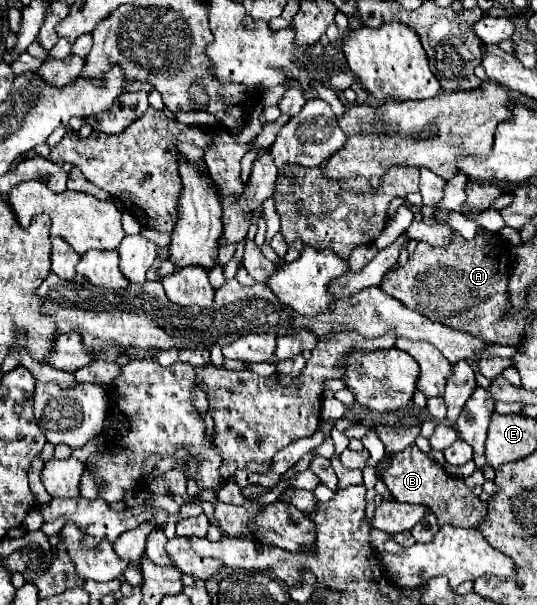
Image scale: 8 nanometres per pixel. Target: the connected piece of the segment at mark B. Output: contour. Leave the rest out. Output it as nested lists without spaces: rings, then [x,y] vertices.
[[[408,446],[404,452],[398,452],[392,456],[390,466],[384,470],[382,480],[394,500],[428,506],[432,514],[436,516],[438,524],[450,524],[460,528],[478,528],[480,522],[486,520],[486,502],[482,502],[478,496],[472,494],[470,488],[462,480],[456,480],[444,472],[440,464],[430,460],[418,446]]]

